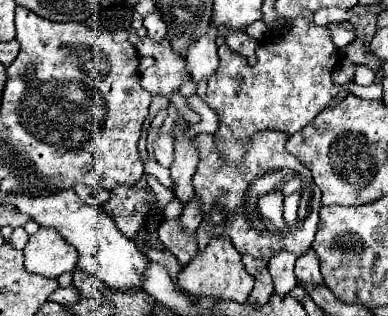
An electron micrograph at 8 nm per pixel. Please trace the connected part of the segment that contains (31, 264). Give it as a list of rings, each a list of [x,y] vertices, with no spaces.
[[[46,227],[32,235],[24,247],[26,271],[42,277],[56,279],[66,271],[74,271],[76,261],[78,253],[72,249],[72,245],[66,243],[56,231]]]

